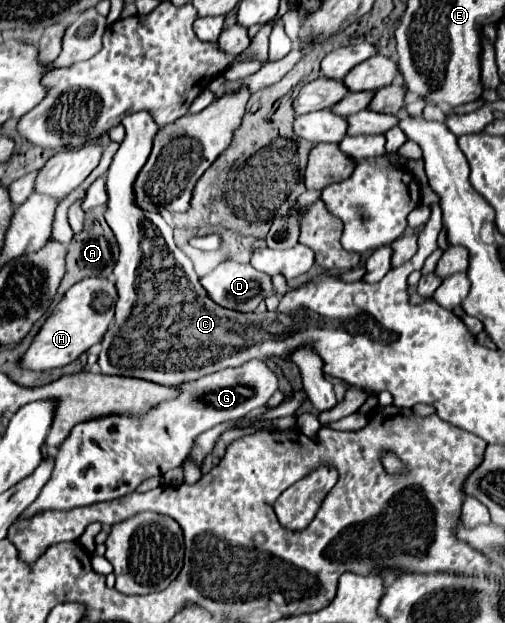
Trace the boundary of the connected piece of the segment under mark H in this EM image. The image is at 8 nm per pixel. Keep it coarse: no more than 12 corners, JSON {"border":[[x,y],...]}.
{"border":[[87,278],[65,292],[17,366],[73,362],[101,342],[117,290]]}

